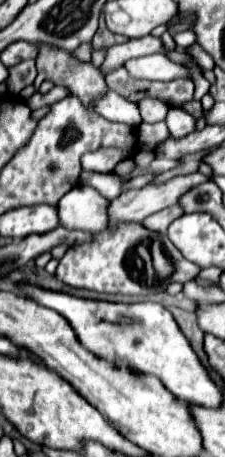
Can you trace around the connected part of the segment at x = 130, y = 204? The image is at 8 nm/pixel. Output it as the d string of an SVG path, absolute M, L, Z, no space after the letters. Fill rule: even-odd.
M195 172L171 178L163 184L147 184L143 188L133 188L123 192L123 196L115 198L109 206L109 226L117 222L143 222L153 212L169 208L179 202L179 196L199 184L203 184L207 176Z

